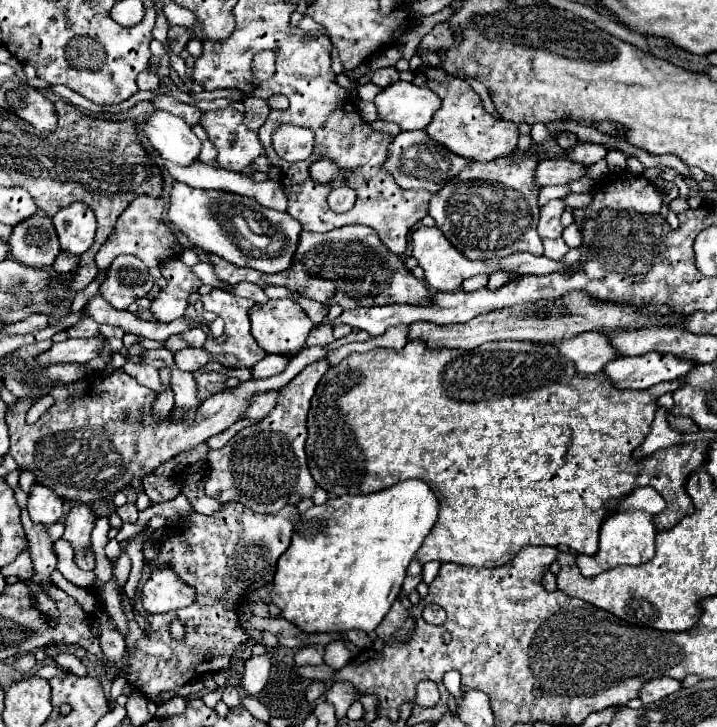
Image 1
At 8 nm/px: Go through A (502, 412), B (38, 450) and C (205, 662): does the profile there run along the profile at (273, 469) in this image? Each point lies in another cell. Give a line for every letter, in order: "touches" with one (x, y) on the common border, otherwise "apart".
A: touches (307, 429)
B: touches (302, 371)
C: touches (253, 509)

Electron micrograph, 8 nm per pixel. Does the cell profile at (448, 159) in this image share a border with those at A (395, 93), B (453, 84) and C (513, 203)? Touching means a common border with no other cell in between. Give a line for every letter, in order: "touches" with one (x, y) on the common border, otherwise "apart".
A: touches (413, 129)
B: touches (446, 147)
C: touches (452, 178)

